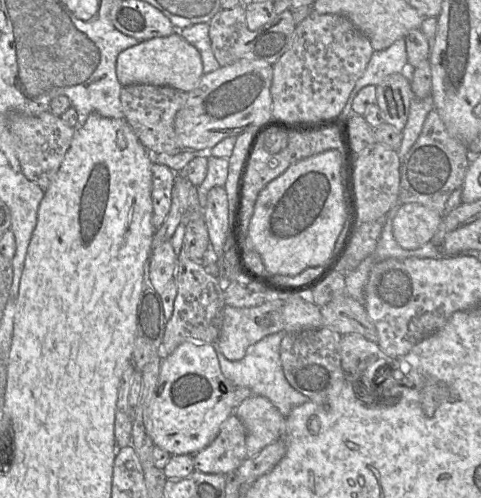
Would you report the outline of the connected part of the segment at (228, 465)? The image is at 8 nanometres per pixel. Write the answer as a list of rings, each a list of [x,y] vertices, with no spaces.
[[[232,414],[222,423],[216,438],[193,456],[193,464],[196,471],[226,476],[235,472],[245,459],[246,428]]]

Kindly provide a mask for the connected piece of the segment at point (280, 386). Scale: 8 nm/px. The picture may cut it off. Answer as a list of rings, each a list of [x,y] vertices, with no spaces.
[[[278,332],[268,335],[256,344],[252,345],[245,357],[238,361],[228,360],[221,352],[217,342],[214,347],[220,364],[222,374],[236,387],[246,387],[250,389],[255,396],[267,398],[287,417],[291,410],[302,405],[309,400],[308,397],[296,391],[287,381],[280,360],[280,345],[285,332]]]

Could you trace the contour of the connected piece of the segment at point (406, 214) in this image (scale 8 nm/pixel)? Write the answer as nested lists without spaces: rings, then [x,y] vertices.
[[[418,203],[398,205],[393,219],[393,235],[398,245],[416,250],[431,242],[444,215]]]

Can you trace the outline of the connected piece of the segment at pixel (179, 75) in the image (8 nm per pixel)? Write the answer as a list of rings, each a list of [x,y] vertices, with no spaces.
[[[179,31],[166,37],[141,41],[121,51],[116,59],[116,76],[122,86],[151,84],[190,92],[198,85],[203,75],[200,52],[187,42]]]

